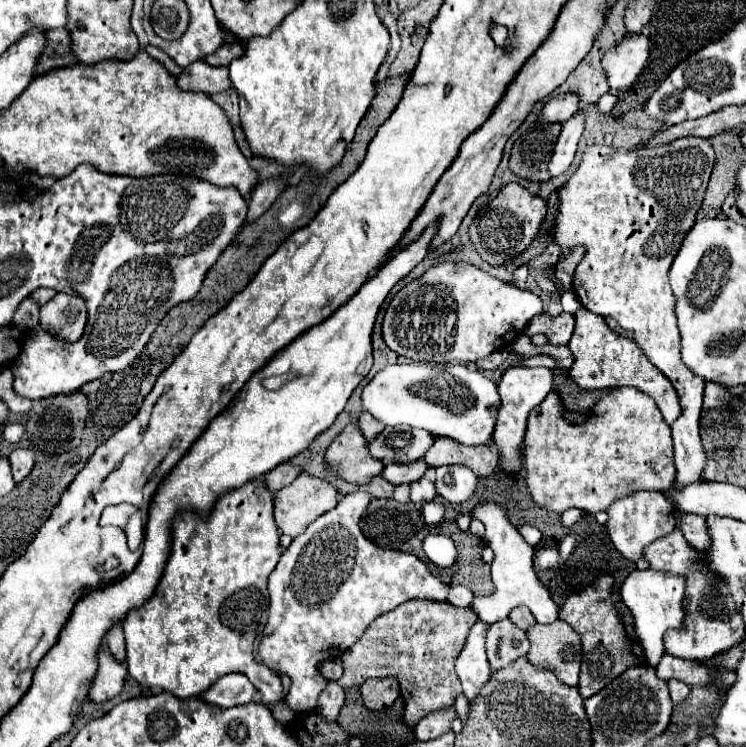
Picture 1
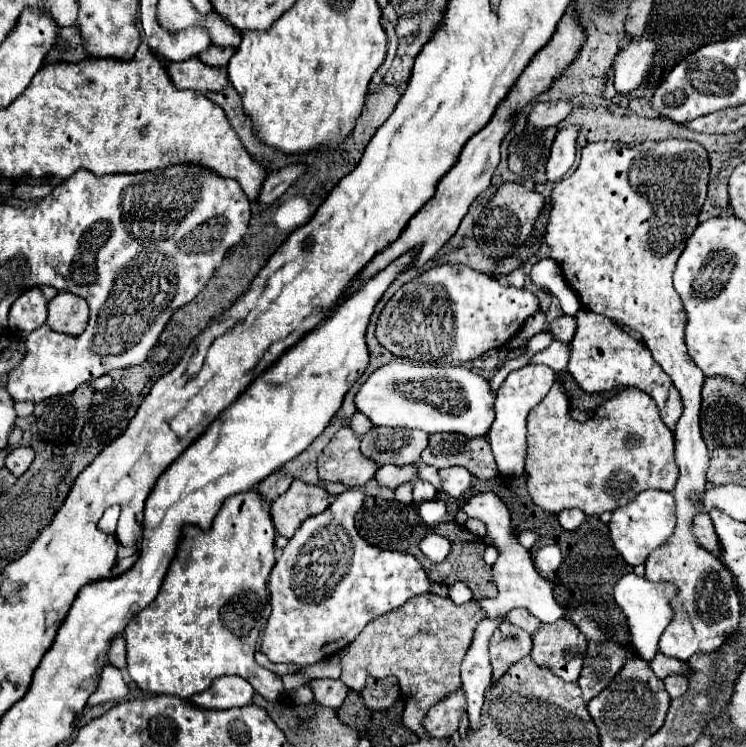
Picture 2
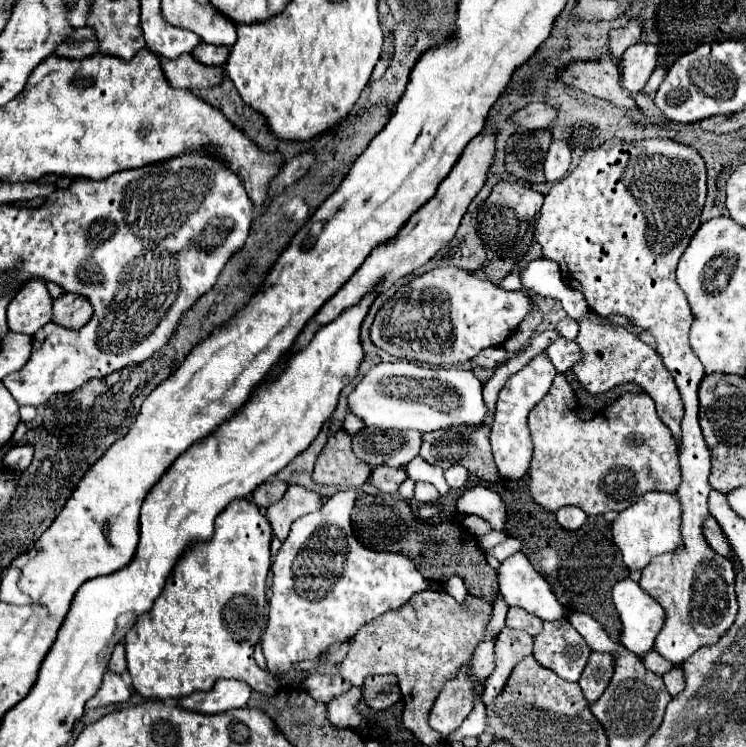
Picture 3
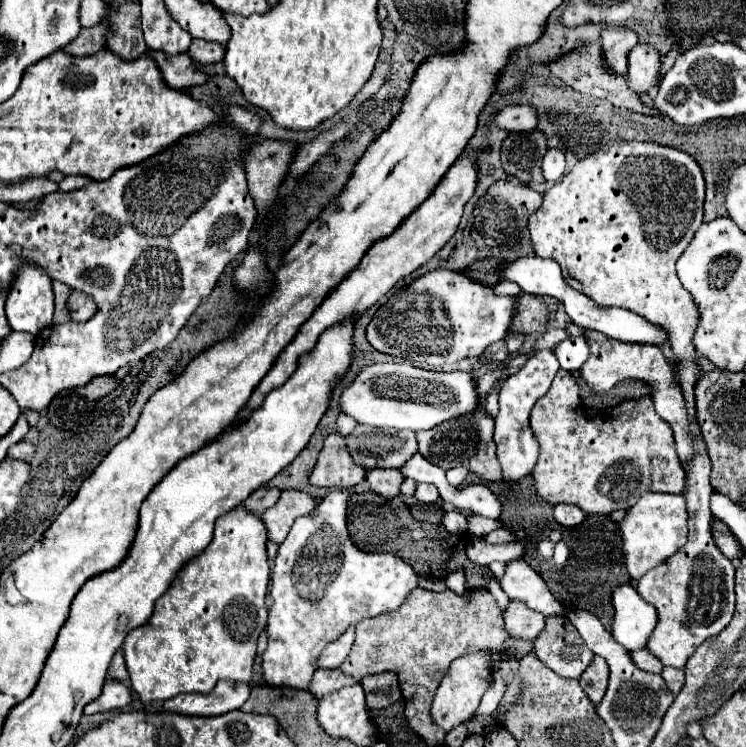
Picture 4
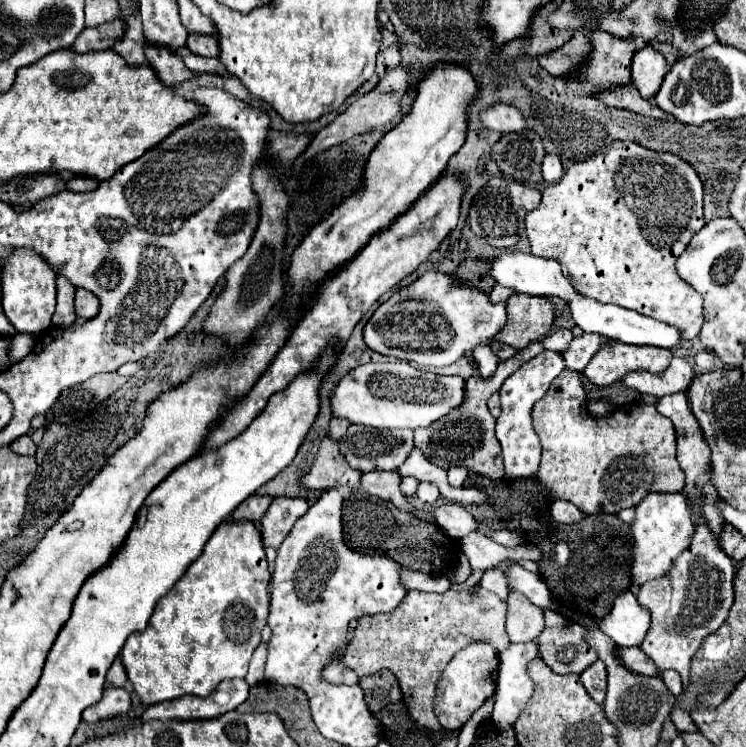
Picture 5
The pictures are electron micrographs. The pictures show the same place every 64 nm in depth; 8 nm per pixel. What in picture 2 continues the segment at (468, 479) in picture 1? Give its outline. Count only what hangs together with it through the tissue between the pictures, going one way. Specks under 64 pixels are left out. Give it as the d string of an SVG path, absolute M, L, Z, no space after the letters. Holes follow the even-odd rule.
M450 466L440 470L440 478L442 478L442 490L452 498L464 496L464 492L470 488L472 482L472 474L462 466Z

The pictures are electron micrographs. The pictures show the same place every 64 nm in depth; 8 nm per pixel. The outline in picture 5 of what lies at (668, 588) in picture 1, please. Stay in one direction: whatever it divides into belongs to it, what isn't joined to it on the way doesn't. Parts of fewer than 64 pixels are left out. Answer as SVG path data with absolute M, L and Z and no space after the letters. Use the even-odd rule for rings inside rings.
M632 592L618 594L612 612L596 621L600 632L618 646L640 646L650 628L650 614L638 604Z

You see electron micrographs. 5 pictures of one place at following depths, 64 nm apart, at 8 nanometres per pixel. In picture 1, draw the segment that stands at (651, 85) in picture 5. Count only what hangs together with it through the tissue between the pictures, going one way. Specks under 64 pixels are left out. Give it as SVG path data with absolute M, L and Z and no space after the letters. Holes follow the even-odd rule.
M628 34L614 50L604 54L602 68L606 70L612 90L630 90L650 58L650 40L642 34Z

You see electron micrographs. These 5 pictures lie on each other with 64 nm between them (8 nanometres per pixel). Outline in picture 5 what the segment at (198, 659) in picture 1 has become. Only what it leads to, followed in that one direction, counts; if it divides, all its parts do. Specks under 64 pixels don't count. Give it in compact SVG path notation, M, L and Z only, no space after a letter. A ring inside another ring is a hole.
M224 520L206 542L202 556L188 566L186 574L156 604L146 630L130 636L122 648L122 664L142 704L154 706L188 694L206 698L222 680L244 678L252 652L260 644L260 630L266 626L266 616L270 608L268 584L270 572L258 526L248 520Z

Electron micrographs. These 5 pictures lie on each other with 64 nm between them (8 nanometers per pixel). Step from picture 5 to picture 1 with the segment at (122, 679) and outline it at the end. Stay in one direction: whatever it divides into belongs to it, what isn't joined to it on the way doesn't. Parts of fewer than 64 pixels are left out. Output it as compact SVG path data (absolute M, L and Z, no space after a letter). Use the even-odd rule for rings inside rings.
M118 624L112 632L106 634L106 646L108 650L114 654L114 658L118 658L120 662L126 660L126 644L124 644L124 632L122 632L122 626Z

